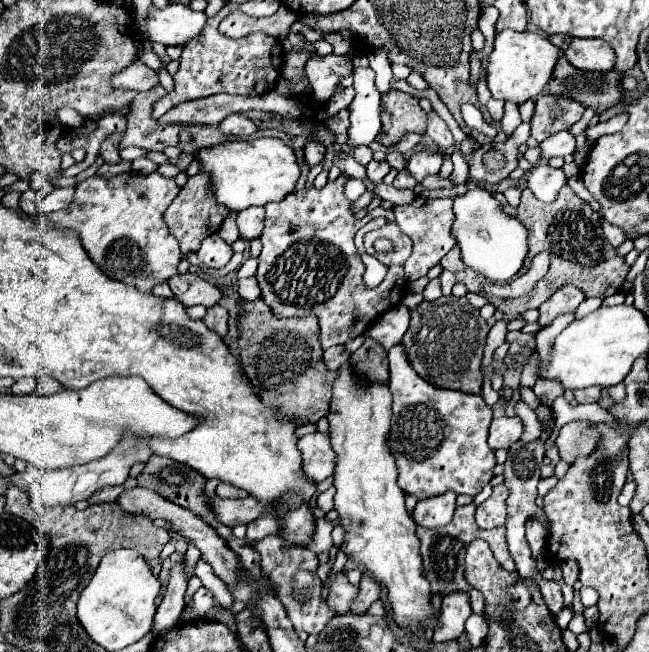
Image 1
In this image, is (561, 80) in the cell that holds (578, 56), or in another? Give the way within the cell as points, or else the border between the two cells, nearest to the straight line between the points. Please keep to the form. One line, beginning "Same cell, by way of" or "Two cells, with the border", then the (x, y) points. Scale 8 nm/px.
Two cells, with the border (563, 55), (573, 66), (575, 66), (575, 68), (578, 68), (579, 70), (593, 72), (608, 72), (609, 70), (614, 69)

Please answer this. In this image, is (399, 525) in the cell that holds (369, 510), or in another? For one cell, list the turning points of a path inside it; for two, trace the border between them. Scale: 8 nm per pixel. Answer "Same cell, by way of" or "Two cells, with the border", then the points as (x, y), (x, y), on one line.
Same cell, by way of (382, 519)

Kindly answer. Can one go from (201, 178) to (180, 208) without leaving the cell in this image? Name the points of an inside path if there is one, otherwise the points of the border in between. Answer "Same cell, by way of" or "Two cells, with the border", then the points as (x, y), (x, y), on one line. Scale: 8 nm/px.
Same cell, by way of (197, 198)

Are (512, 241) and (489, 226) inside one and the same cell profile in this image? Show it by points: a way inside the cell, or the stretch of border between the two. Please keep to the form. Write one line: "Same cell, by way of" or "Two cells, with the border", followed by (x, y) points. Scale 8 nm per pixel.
Same cell, by way of (501, 237)

